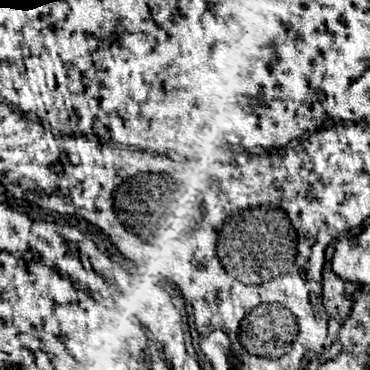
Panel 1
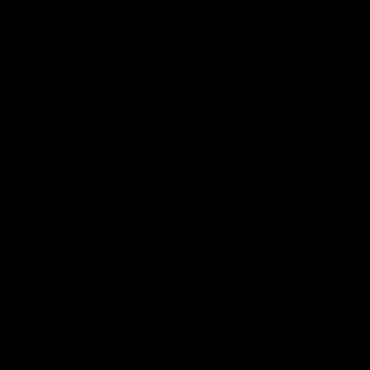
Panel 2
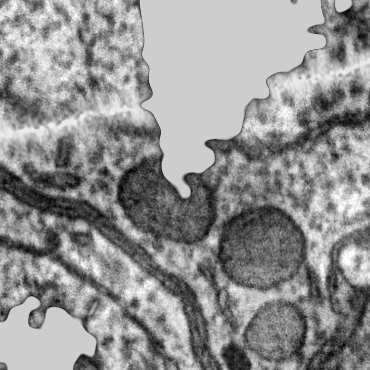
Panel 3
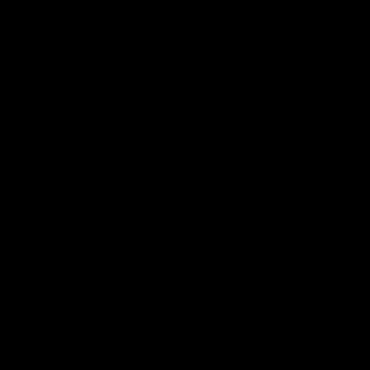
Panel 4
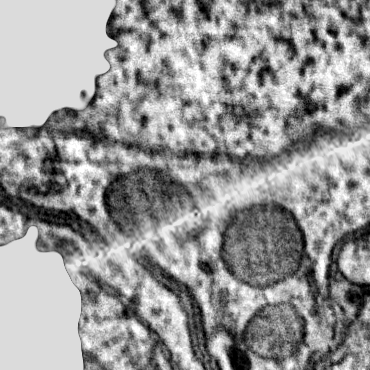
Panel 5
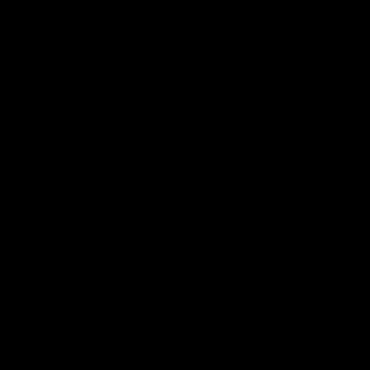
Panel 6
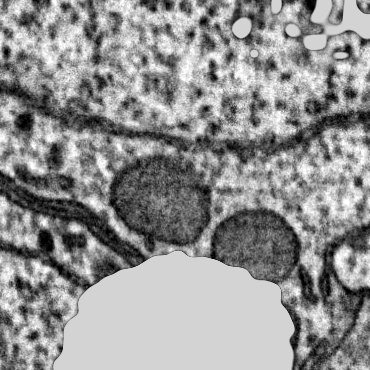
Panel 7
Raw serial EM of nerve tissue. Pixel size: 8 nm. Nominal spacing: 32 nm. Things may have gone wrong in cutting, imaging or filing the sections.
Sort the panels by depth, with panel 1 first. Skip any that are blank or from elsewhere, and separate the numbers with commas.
1, 5, 3, 7

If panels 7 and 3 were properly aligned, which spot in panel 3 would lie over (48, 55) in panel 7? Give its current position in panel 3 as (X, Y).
(41, 57)

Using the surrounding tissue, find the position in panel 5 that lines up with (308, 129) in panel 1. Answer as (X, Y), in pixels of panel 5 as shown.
(299, 140)

